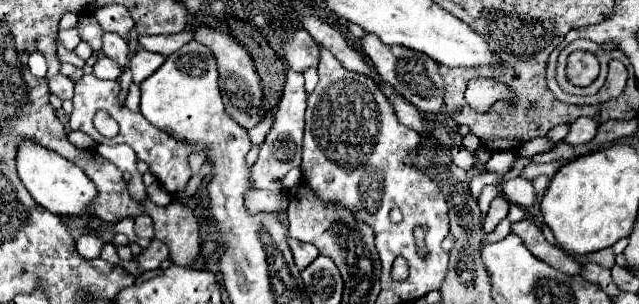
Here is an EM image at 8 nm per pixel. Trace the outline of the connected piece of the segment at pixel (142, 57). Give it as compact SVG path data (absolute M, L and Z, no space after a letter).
M140 48L134 58L130 60L130 70L134 74L134 84L140 84L142 80L146 80L150 74L154 74L162 64L164 64L166 56L162 54L154 54L154 52L148 52L144 48Z

